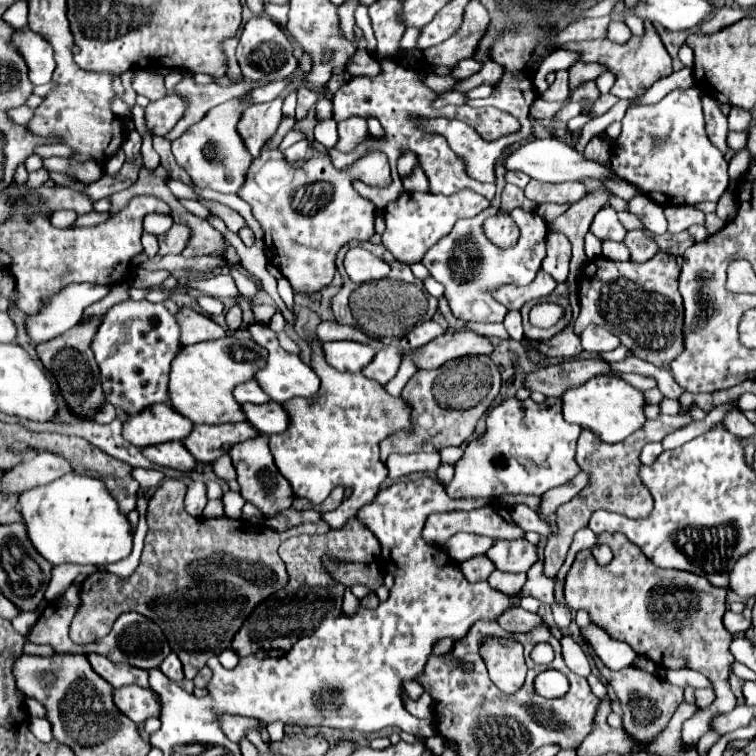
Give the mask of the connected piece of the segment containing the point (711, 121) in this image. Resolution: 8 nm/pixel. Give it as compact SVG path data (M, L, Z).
M705 97L703 99L703 113L705 113L705 121L707 121L707 135L711 139L711 143L721 151L727 153L727 117L719 111L719 103L715 103L715 99Z

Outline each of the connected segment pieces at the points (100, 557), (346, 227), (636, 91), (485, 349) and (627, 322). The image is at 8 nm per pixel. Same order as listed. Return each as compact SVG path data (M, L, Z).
M63 475L61 479L51 481L49 485L35 487L31 491L25 491L19 497L19 509L23 513L23 519L27 523L27 533L35 549L53 565L61 563L77 563L77 565L97 565L103 567L107 563L121 561L129 557L133 549L133 531L131 523L125 513L121 513L117 501L109 493L103 481L87 477L87 475Z
M265 143L261 149L261 155L253 159L247 173L247 181L237 195L251 205L253 217L265 231L263 243L265 243L267 257L289 279L291 287L297 293L311 295L323 289L325 285L329 285L335 275L337 251L353 239L369 241L371 235L375 233L375 205L371 201L365 201L353 189L351 183L355 179L357 177L353 177L353 169L339 171L333 167L328 154L316 151L305 165L295 167L285 161L285 155L279 149L269 149L269 145Z
M647 21L645 23L645 37L639 39L639 37L631 37L625 45L619 45L619 43L613 43L609 39L595 39L595 41L579 41L579 43L565 43L563 47L565 49L571 49L571 51L581 51L581 61L585 63L603 63L607 65L609 71L613 71L617 75L617 81L615 85L611 87L611 95L619 97L619 99L637 99L641 97L657 79L661 77L667 77L673 73L673 67L671 67L671 57L667 53L667 49L663 47L659 35L655 33L653 25Z
M465 331L455 335L443 333L441 337L433 339L421 349L415 349L409 355L415 355L421 369L437 369L445 361L465 357L465 355L483 355L483 353L485 355L493 353L491 339L473 331Z
M659 251L655 257L635 263L635 261L609 261L607 259L607 271L603 265L597 267L599 271L593 271L591 277L581 285L579 289L579 305L581 313L577 317L575 325L575 335L581 335L587 325L599 325L611 331L621 339L621 343L639 359L653 363L655 367L665 367L669 369L671 359L675 359L679 353L683 353L683 299L677 289L677 277L679 277L679 265L675 259Z

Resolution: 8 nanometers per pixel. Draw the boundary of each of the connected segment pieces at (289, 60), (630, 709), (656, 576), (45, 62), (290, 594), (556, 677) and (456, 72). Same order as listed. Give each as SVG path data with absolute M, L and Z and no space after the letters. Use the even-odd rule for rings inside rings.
M265 15L251 17L245 23L239 39L239 47L237 47L237 61L243 71L243 77L251 81L279 81L297 69L297 61L291 53L287 35L273 23L273 19Z
M585 641L585 643L589 647L589 655L593 657L599 673L615 689L615 693L617 693L617 697L621 701L621 707L623 707L623 727L625 727L625 731L631 733L637 741L651 741L659 731L663 731L663 727L667 727L667 723L673 717L675 709L683 701L683 687L671 685L669 681L659 679L657 675L647 673L647 671L639 669L639 667L625 667L621 671L611 671L595 655L595 651L589 645L589 641Z
M601 533L597 537L597 543L609 545L613 551L613 561L609 565L599 565L589 549L583 549L575 555L575 561L565 577L565 601L567 607L577 611L585 609L591 617L591 623L603 627L613 639L629 643L639 655L649 657L653 663L663 665L667 669L695 669L701 671L715 689L717 699L708 707L698 708L694 715L685 721L683 725L683 739L685 743L697 743L701 735L705 735L711 729L711 719L717 713L727 713L735 707L735 695L731 693L731 687L727 683L727 677L731 673L731 663L735 661L729 653L731 633L723 627L723 615L725 615L725 597L727 589L711 585L707 579L679 569L661 569L655 567L641 551L635 547L625 535L621 533Z
M21 29L13 37L15 47L23 55L29 67L29 79L33 85L43 85L51 81L51 75L55 71L55 59L53 59L53 49L49 43L35 35L29 29Z
M351 517L341 529L331 529L325 535L299 535L291 537L281 543L279 555L289 571L289 583L285 589L277 591L269 599L265 599L257 609L253 611L241 631L233 639L233 649L239 653L239 657L247 657L257 651L269 651L269 649L283 649L289 651L291 645L301 637L301 633L309 635L317 629L317 623L321 623L327 613L339 615L345 587L327 573L327 569L321 565L323 555L335 555L335 559L341 559L345 563L369 563L375 559L375 555L381 553L379 539L359 523L357 517Z
M547 669L535 677L535 693L545 699L563 697L567 691L569 691L569 682L561 671Z
M461 59L461 61L453 67L451 75L457 77L457 79L467 79L467 77L471 77L473 73L477 73L481 67L483 67L481 61L475 61L475 59Z

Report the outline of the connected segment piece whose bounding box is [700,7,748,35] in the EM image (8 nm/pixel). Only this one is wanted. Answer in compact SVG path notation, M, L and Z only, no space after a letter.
M728 7L717 9L717 11L715 11L715 15L713 15L713 18L710 18L710 21L704 21L702 23L700 33L703 35L713 34L727 26L734 24L747 15L748 12L741 9L733 9Z

